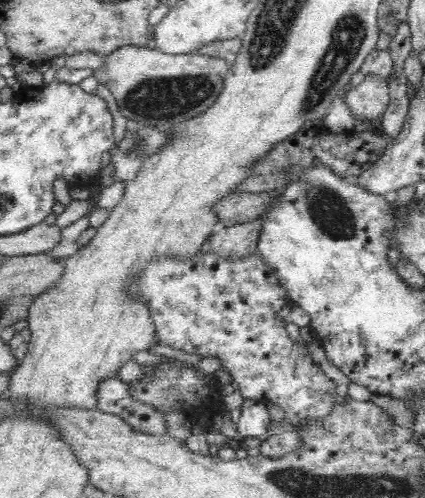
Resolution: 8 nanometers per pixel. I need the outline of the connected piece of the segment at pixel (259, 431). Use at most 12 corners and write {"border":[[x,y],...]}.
{"border":[[244,399],[239,436],[259,438],[271,416],[265,402]]}

